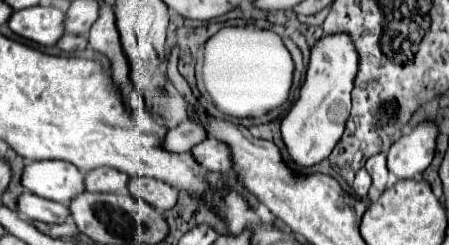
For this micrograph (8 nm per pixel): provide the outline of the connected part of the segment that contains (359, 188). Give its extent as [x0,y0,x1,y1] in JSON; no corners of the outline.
[353,168,371,198]

